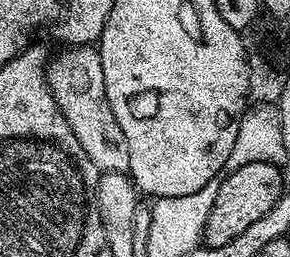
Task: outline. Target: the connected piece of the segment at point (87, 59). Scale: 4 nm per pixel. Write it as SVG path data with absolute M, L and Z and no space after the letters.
M93 45L75 46L63 49L58 59L49 63L46 80L54 93L56 104L62 115L68 120L76 140L84 152L88 152L88 160L96 164L100 172L108 174L126 174L129 171L128 139L120 129L119 122L106 99L104 88L104 64L100 60L100 52Z

